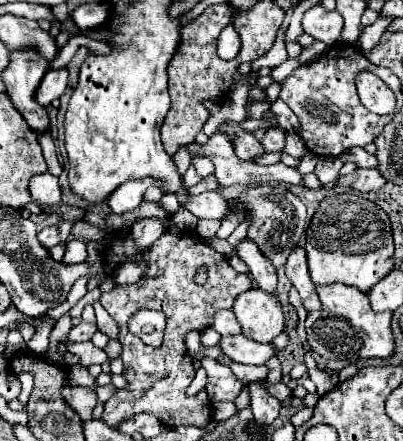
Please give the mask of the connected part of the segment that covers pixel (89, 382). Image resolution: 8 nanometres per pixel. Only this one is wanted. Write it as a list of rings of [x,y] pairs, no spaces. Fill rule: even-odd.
[[[76,364],[69,367],[70,382],[76,385],[89,387],[90,389],[94,390],[94,392],[96,392],[98,385],[96,384],[95,378],[92,378],[92,376],[90,376],[88,370],[85,367],[81,366],[79,368],[79,365],[80,364]]]

